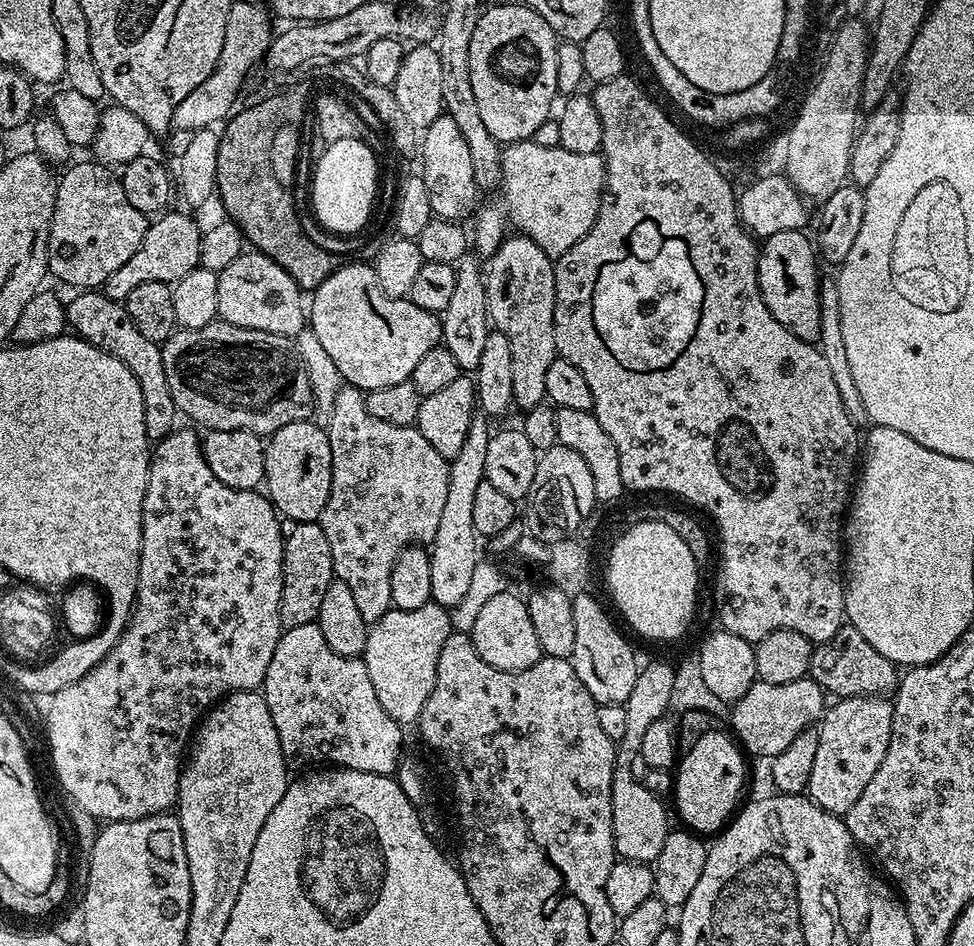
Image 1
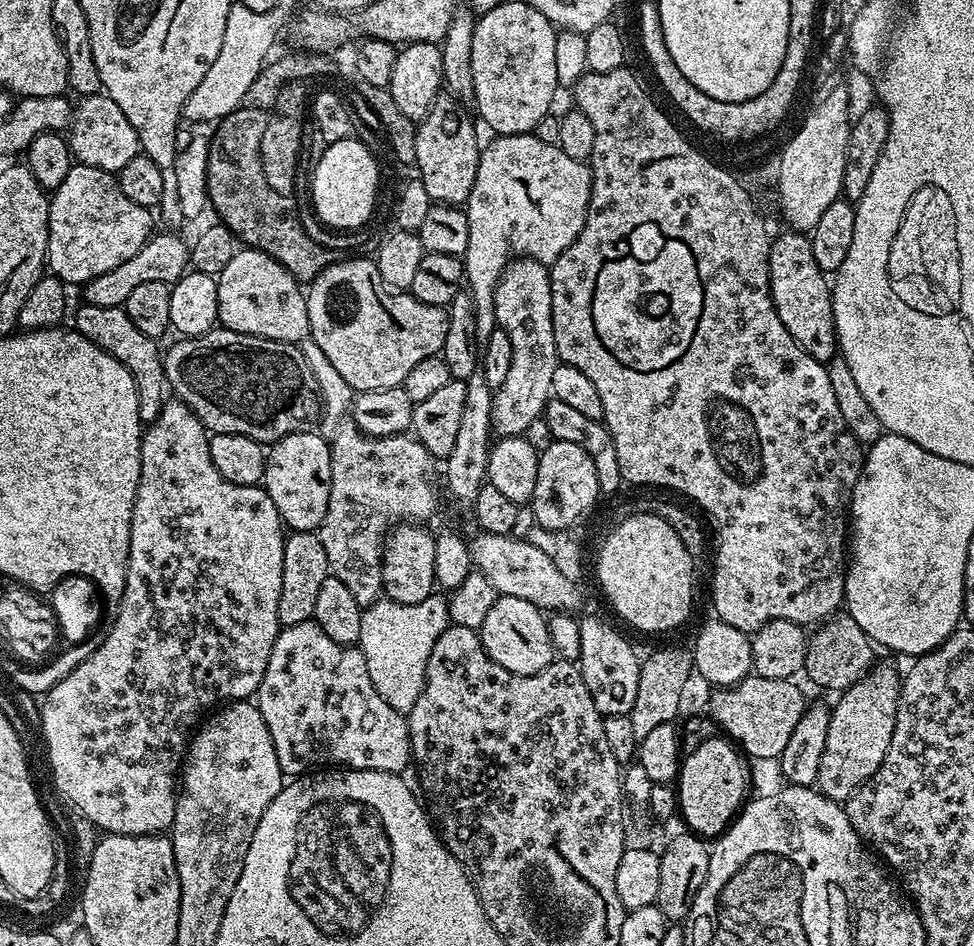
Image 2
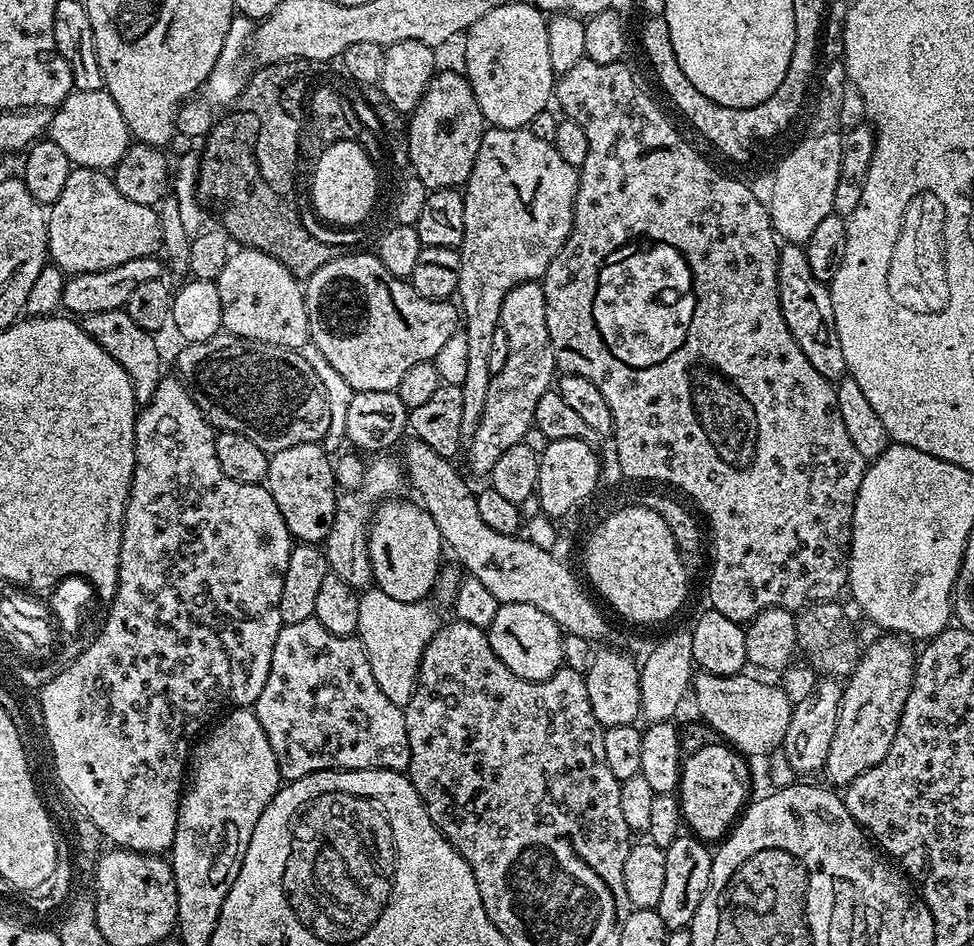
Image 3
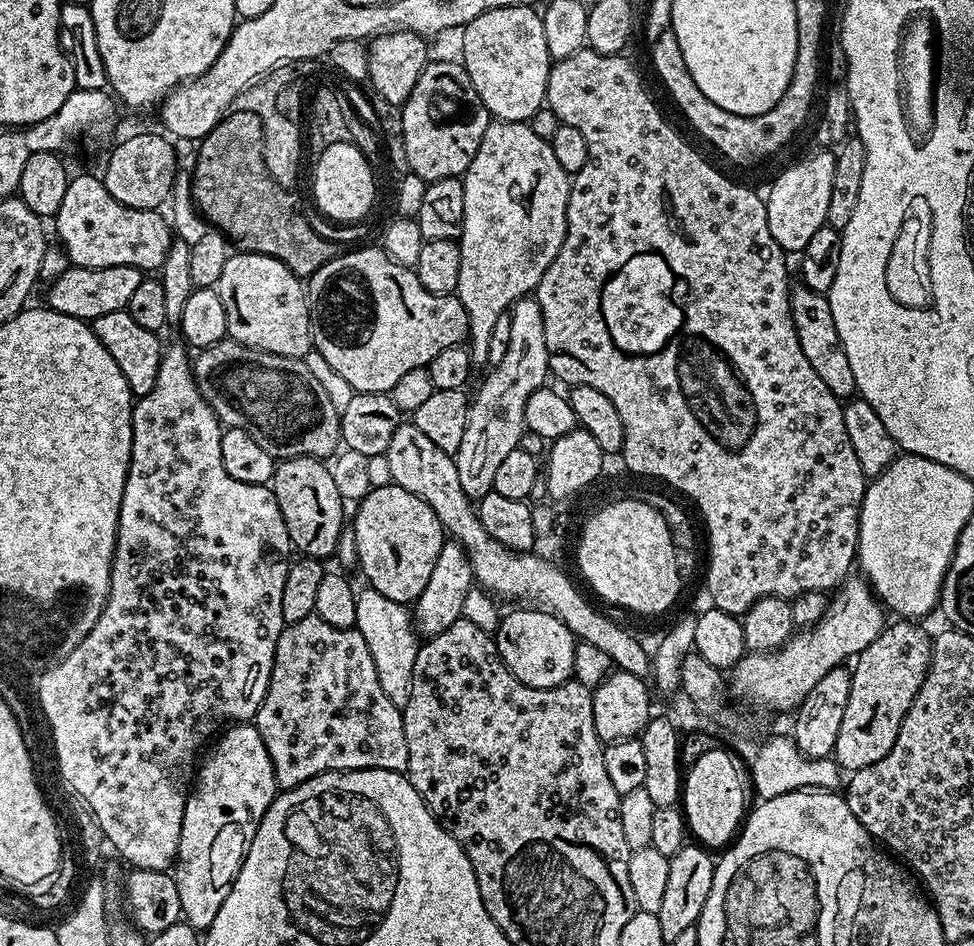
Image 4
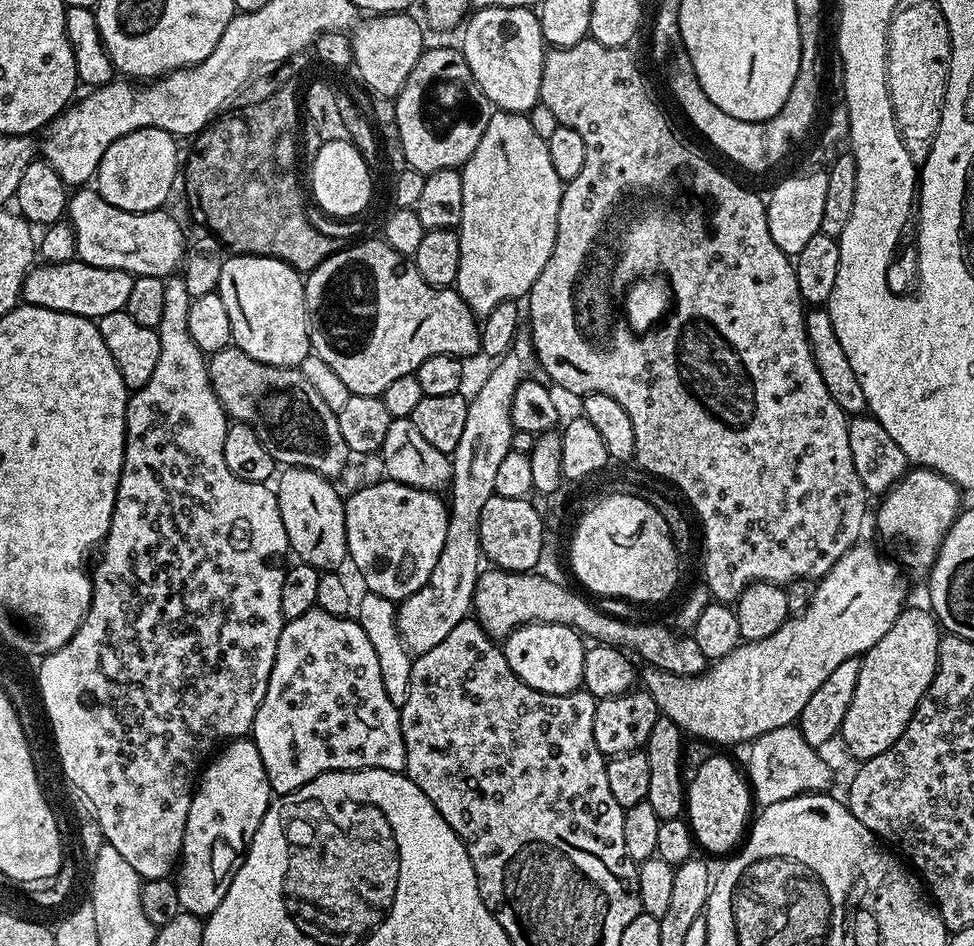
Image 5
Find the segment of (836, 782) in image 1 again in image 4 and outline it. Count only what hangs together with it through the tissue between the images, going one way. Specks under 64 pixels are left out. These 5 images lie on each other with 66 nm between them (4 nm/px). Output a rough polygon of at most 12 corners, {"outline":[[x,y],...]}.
{"outline":[[904,618],[855,657],[835,761],[886,758],[930,667]]}

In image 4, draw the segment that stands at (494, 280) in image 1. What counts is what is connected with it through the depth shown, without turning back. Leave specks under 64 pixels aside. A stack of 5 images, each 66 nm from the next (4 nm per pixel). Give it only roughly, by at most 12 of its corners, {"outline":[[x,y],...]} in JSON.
{"outline":[[517,300],[510,346],[471,397],[454,457],[480,501],[520,446],[550,376],[538,302]]}

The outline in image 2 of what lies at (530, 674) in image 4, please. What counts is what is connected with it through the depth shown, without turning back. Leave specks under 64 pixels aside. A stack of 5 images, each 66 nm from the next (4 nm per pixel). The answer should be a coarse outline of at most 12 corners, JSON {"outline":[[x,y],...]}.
{"outline":[[497,595],[479,634],[514,674],[554,659],[545,613]]}

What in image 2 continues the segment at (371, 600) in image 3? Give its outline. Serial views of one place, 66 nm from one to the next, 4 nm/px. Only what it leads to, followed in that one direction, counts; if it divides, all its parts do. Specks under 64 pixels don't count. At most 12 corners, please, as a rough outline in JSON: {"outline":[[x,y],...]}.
{"outline":[[439,594],[363,609],[374,690],[406,714],[449,626]]}

